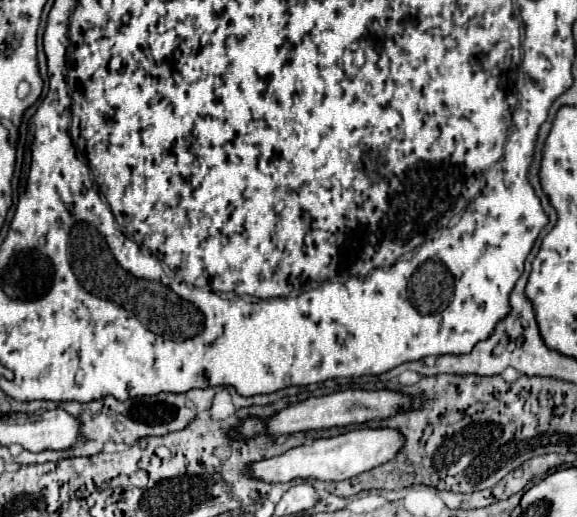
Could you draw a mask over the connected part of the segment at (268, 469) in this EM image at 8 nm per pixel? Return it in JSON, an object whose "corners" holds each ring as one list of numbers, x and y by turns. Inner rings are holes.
{"corners":[[361,428,351,430,347,434,339,434,333,438,321,438,307,442,299,448,287,450,281,456,255,462,251,466,251,476,265,480,265,482,289,482,295,478,315,478,323,482,335,482,335,480,349,480,361,472,367,472,375,466,381,466,397,456,397,450,401,450,401,434,393,428]]}

